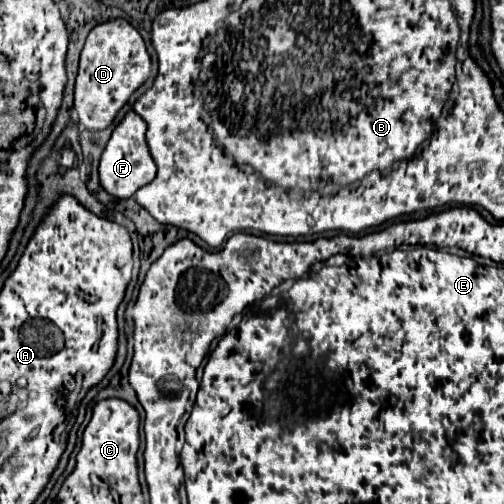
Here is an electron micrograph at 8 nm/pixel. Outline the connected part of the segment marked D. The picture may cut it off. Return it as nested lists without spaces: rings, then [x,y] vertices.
[[[116,18],[90,30],[80,54],[80,70],[74,90],[74,110],[86,130],[108,128],[128,98],[150,78],[152,64],[146,44],[128,20]]]

